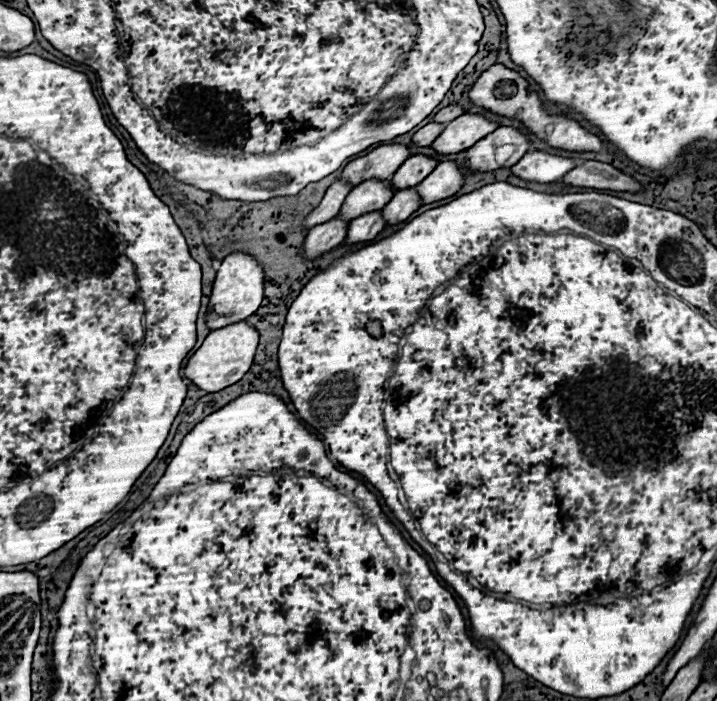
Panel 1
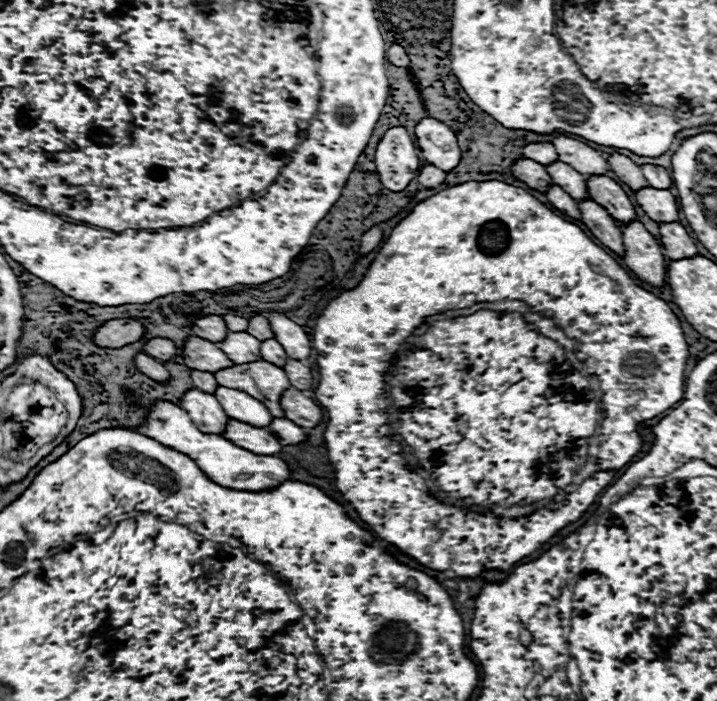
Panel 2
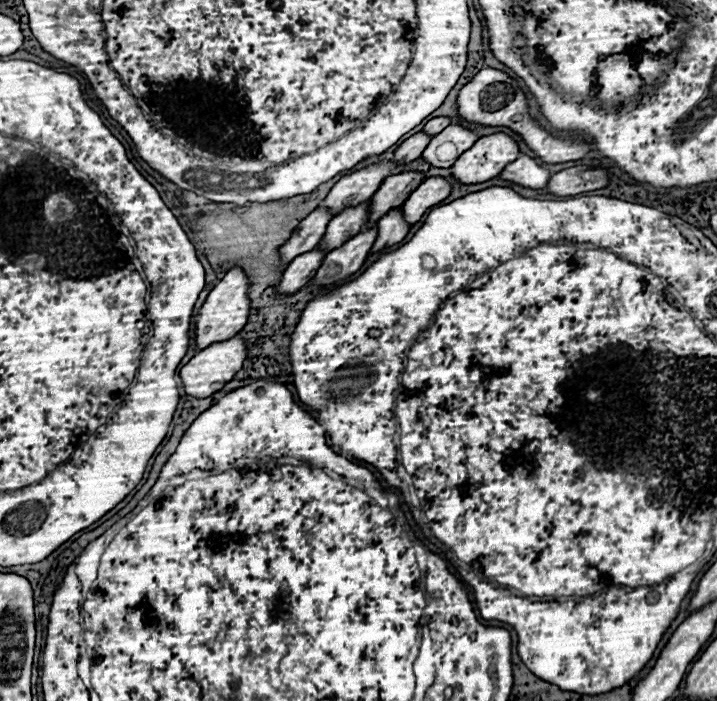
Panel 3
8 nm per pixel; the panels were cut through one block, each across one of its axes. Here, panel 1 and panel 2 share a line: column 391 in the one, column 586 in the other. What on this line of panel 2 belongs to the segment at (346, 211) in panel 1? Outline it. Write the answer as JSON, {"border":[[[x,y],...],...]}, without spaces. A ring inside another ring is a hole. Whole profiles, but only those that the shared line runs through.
{"border":[[[554,162],[552,166],[546,166],[546,170],[550,172],[554,184],[558,184],[564,192],[568,192],[574,200],[586,200],[590,196],[586,188],[586,178],[572,166],[564,162]]]}

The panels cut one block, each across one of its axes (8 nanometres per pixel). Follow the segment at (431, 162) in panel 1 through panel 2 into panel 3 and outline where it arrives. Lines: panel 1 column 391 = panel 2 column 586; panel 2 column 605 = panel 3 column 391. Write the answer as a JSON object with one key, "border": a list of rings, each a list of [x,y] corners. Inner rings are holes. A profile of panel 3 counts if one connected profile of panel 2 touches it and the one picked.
{"border":[[[402,172],[388,176],[372,196],[372,216],[368,224],[376,224],[380,216],[396,206],[402,206],[412,190],[420,186],[426,176],[422,172]]]}

